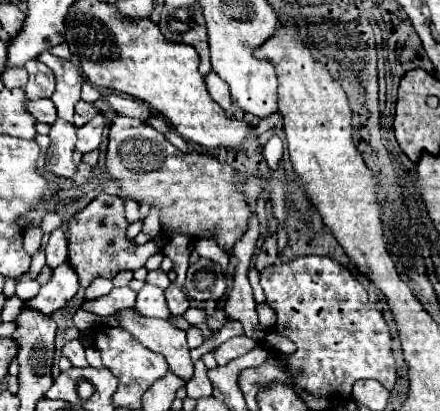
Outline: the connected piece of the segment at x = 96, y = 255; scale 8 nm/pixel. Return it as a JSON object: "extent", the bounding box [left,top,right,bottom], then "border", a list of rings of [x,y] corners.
{"extent":[68,193,160,289],"border":[[[100,193],[90,205],[68,221],[68,263],[80,279],[80,287],[86,289],[96,277],[112,279],[120,271],[136,271],[144,267],[146,259],[160,249],[156,243],[136,245],[126,237],[128,225],[130,223],[124,217],[124,201],[106,193]]]}

